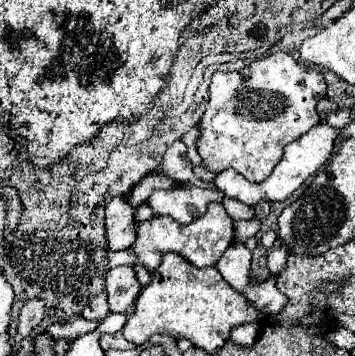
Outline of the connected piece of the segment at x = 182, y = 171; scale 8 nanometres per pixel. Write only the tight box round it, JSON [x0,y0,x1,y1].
[162,140,194,184]

